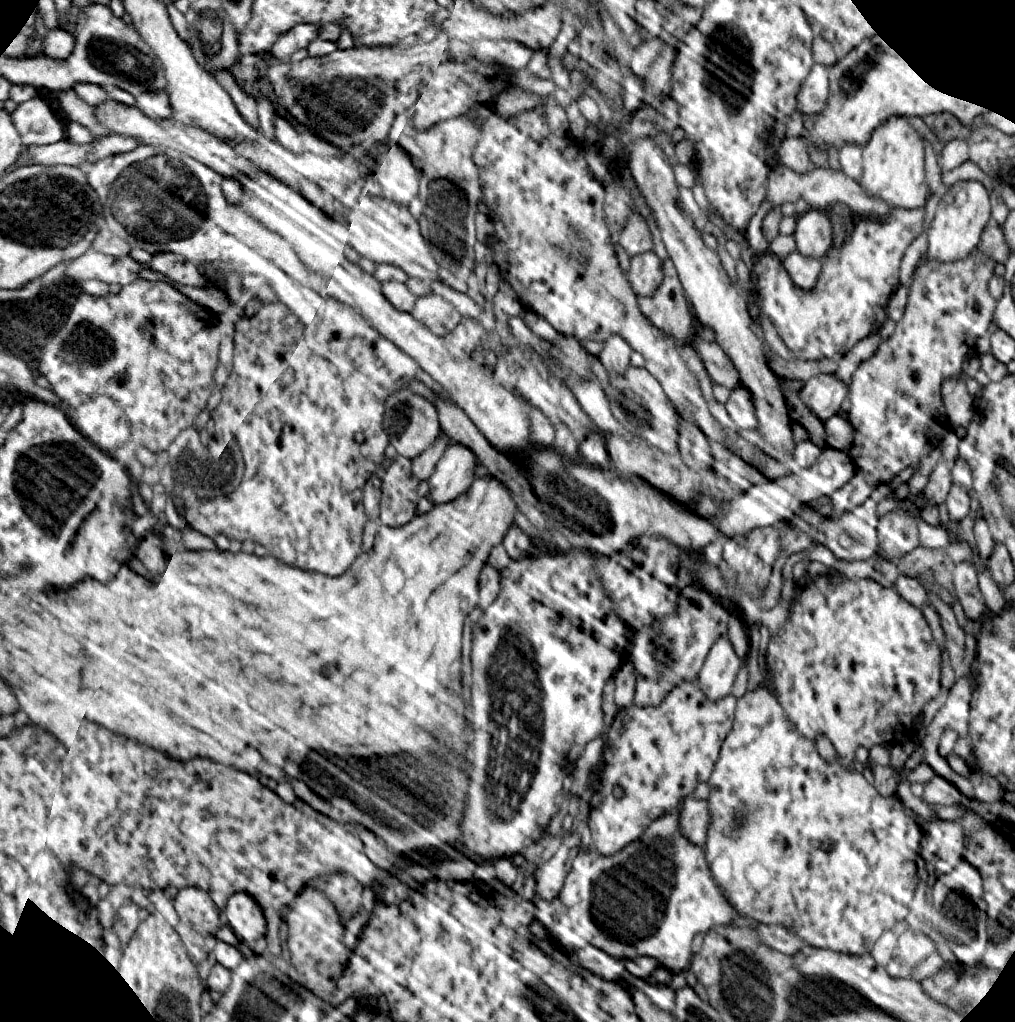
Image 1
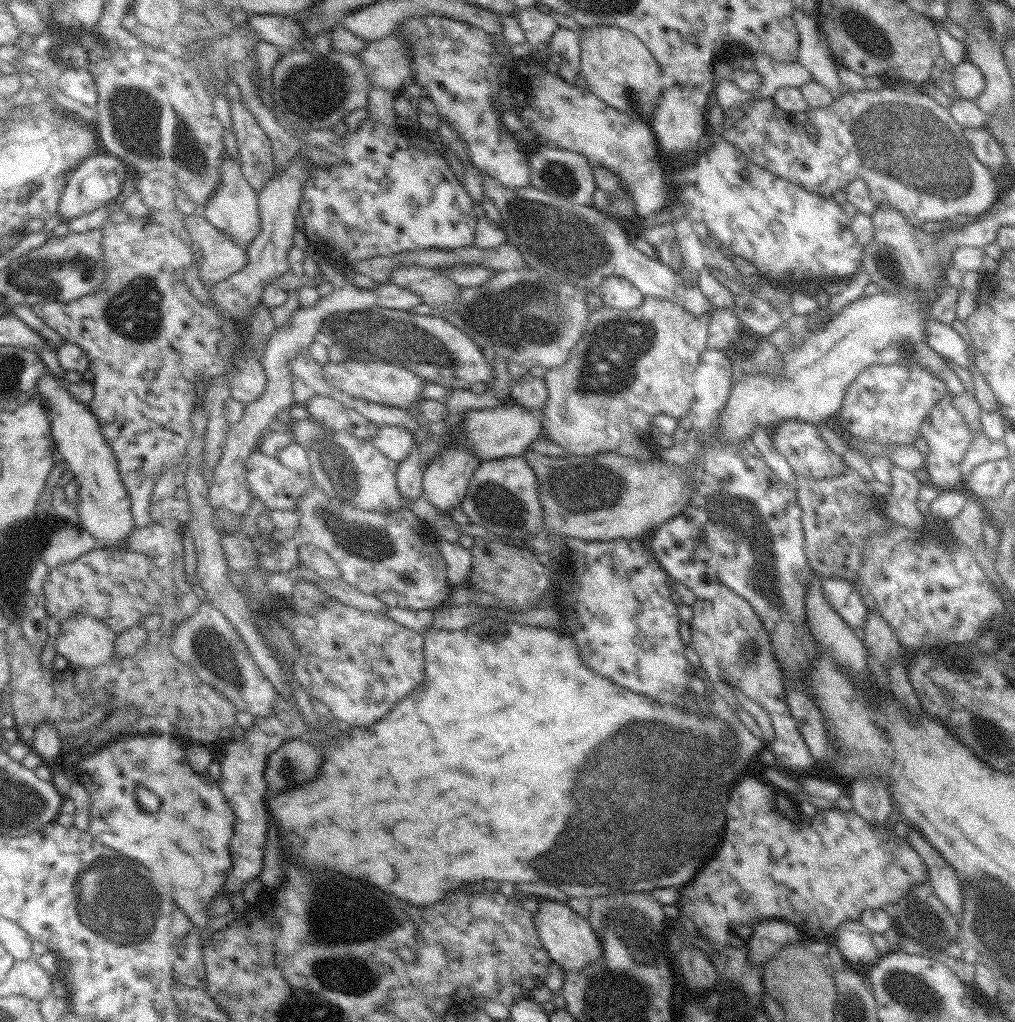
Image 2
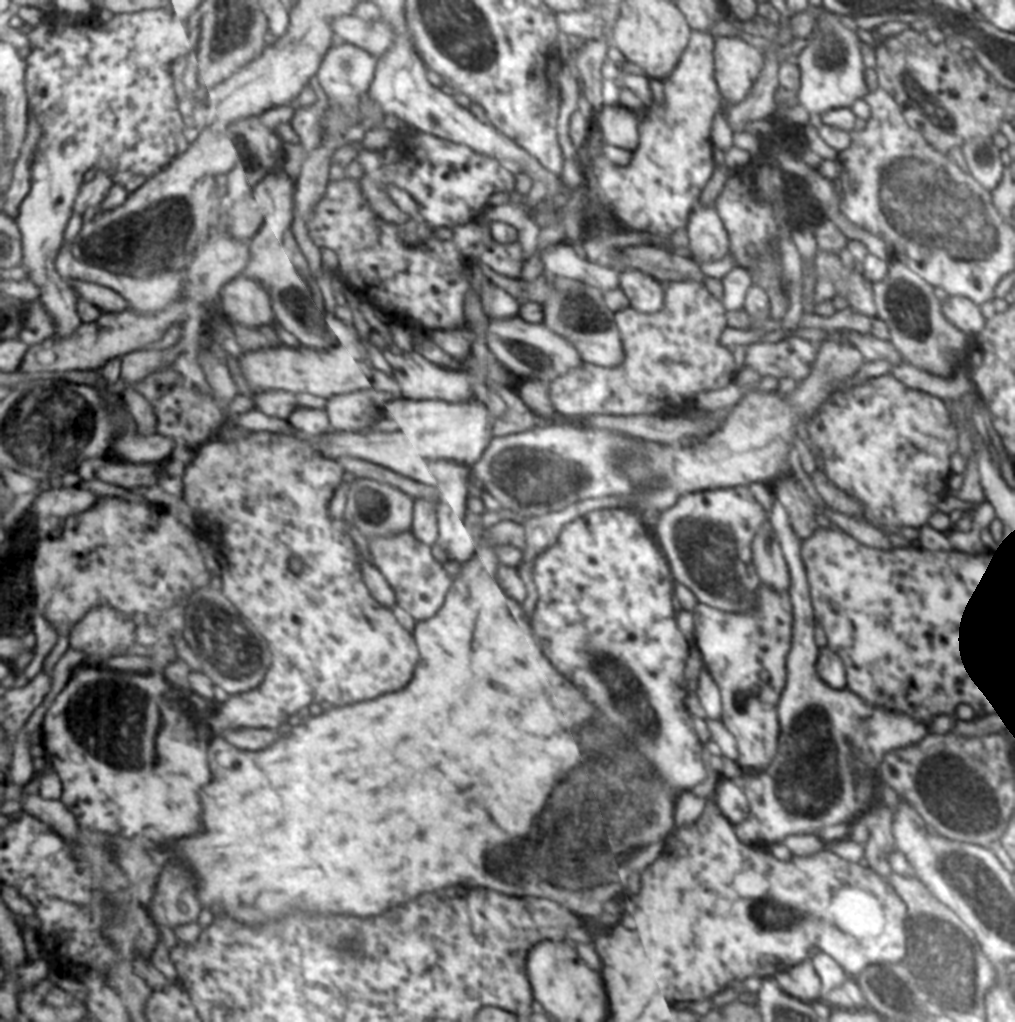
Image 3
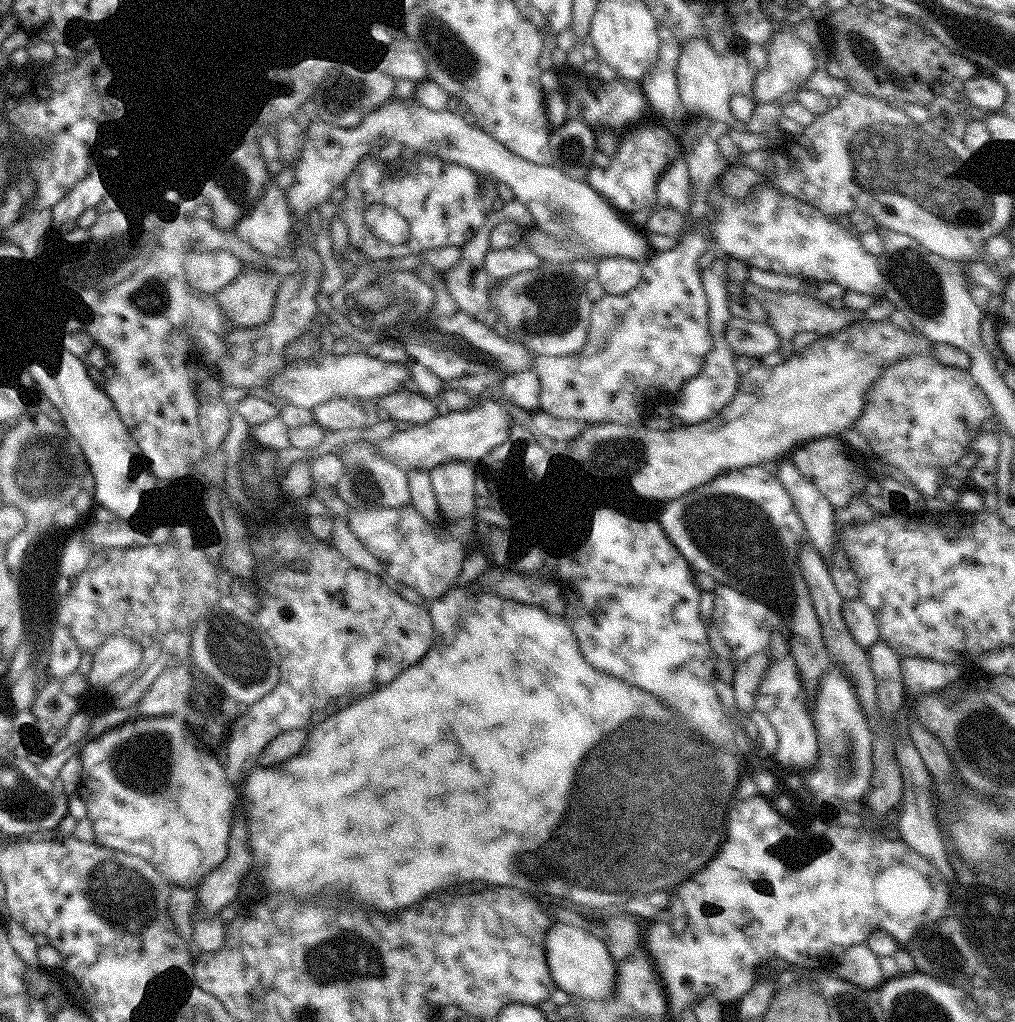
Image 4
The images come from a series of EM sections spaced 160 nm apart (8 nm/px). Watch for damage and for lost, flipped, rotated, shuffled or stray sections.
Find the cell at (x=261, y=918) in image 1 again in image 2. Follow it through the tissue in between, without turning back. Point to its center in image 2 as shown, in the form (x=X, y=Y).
(x=528, y=1016)

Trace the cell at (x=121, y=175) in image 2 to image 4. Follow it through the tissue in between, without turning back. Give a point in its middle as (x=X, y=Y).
(x=86, y=194)

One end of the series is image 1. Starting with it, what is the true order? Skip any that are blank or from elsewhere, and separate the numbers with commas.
1, 3, 4, 2

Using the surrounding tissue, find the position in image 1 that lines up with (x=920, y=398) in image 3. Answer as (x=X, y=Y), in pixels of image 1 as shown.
(x=924, y=629)

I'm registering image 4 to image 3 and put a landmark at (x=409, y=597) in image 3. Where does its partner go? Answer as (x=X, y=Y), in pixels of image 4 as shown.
(x=418, y=581)

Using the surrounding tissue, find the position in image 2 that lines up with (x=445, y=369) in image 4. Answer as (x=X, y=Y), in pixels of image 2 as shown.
(x=439, y=379)

